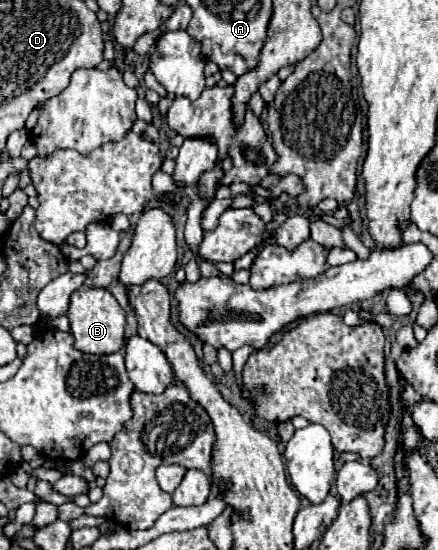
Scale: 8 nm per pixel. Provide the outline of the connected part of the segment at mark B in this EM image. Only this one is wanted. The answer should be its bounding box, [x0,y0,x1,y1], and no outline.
[70,288,126,354]

